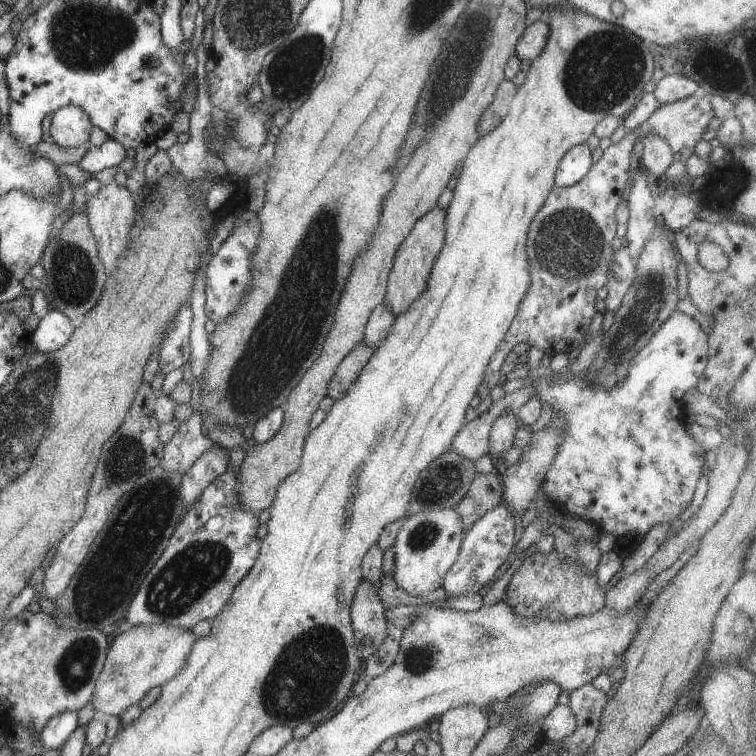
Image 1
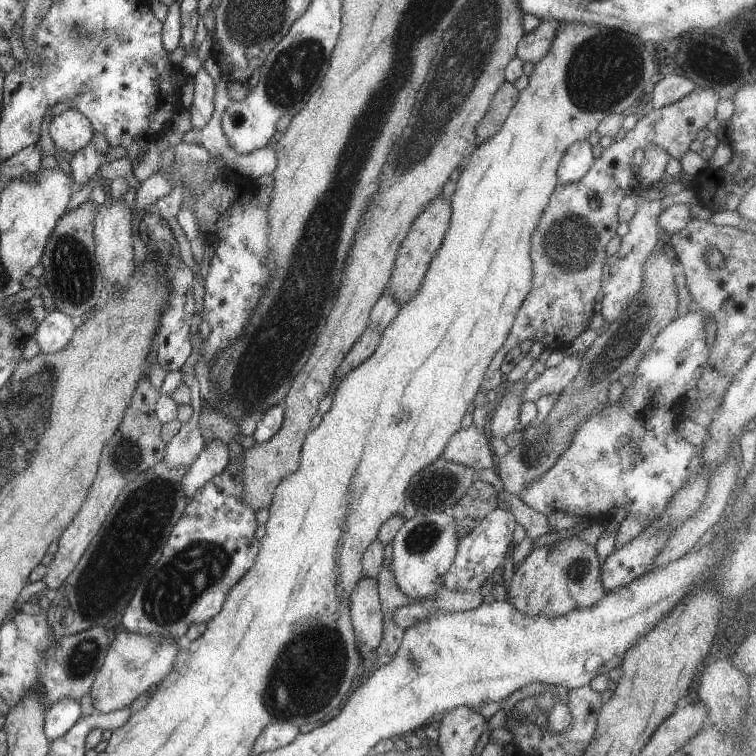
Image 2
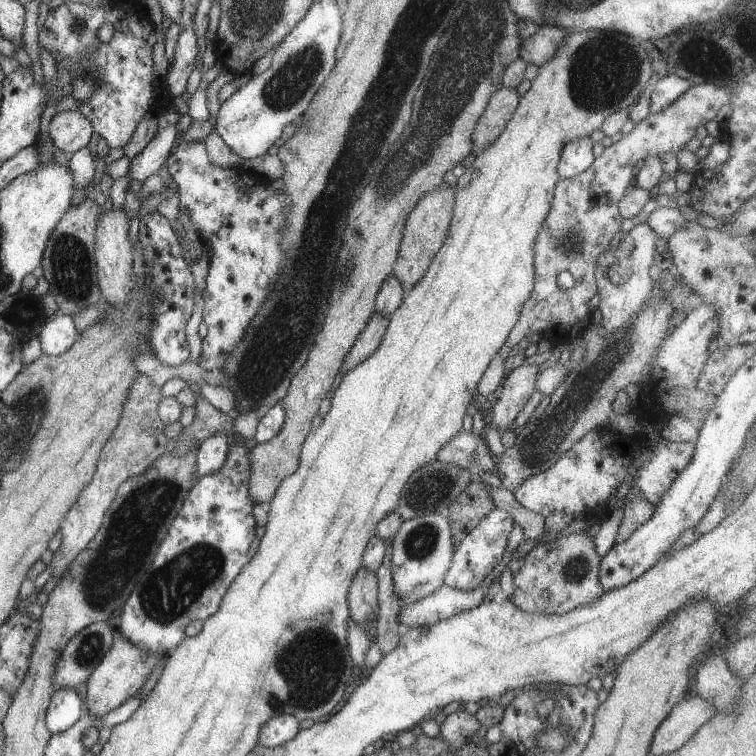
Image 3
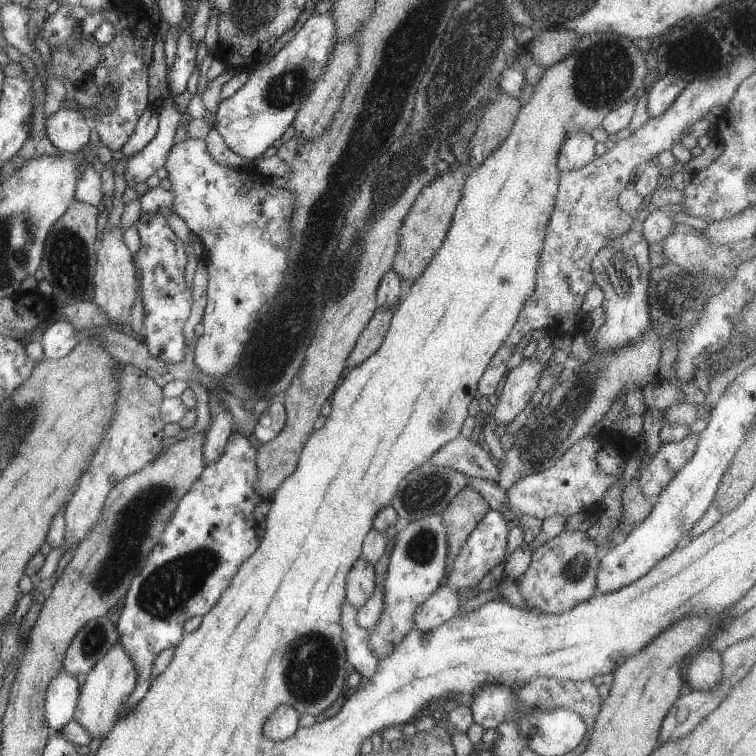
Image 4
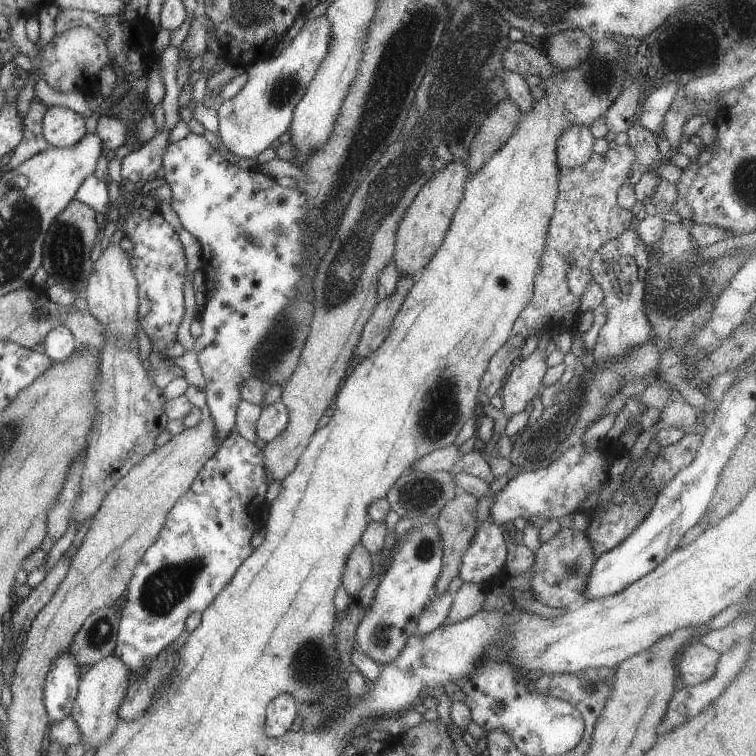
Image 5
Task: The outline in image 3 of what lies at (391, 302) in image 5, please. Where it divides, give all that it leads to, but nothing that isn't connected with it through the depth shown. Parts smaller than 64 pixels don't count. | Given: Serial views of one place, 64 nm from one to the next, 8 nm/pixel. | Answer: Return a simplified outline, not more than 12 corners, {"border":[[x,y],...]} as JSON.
{"border":[[374,311],[344,356],[337,379],[379,346],[388,317]]}

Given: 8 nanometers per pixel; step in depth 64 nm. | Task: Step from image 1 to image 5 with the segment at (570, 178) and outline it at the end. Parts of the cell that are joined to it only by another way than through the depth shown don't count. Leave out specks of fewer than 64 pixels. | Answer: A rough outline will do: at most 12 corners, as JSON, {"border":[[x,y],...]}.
{"border":[[573,125],[555,142],[558,168],[575,168],[593,153],[589,127]]}

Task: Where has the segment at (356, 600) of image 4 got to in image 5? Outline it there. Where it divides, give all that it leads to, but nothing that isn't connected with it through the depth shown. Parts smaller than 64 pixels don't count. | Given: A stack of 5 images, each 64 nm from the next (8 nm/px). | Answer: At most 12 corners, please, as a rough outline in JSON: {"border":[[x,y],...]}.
{"border":[[357,542],[341,574],[348,596],[371,578],[371,557]]}

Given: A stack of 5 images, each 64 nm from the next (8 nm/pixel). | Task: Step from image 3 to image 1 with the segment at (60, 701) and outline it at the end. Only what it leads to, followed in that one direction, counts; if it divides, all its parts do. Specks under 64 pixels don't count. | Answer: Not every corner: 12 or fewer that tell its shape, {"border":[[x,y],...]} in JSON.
{"border":[[77,710],[51,716],[39,734],[45,751],[59,748],[77,724]]}

